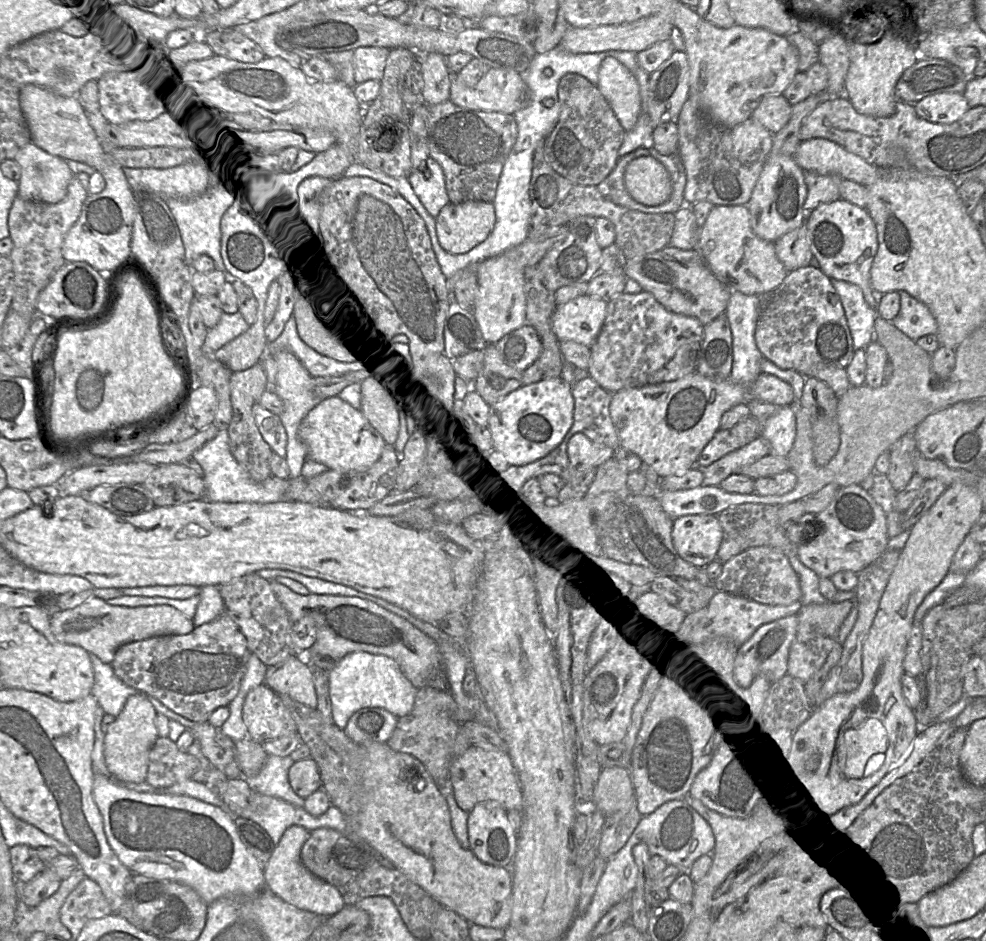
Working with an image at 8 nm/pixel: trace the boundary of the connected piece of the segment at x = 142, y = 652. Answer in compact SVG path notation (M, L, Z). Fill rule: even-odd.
M226 612L186 635L156 636L122 645L111 666L126 685L158 699L173 712L193 721L207 722L219 707L228 706L240 690L250 652L245 636Z

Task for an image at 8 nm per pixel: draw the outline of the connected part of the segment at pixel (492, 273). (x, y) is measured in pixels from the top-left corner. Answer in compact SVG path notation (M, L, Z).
M500 254L479 262L475 266L475 273L478 296L474 316L485 341L495 344L507 333L527 323L524 271L505 255Z

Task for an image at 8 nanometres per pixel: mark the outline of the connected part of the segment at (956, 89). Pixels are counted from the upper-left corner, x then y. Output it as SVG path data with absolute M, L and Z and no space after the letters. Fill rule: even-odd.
M919 59L906 69L895 86L895 96L905 103L917 103L939 93L963 94L968 81L962 70L943 59Z

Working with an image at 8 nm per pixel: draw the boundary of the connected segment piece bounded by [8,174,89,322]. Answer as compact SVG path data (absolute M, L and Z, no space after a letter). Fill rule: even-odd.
M75 174L68 185L66 196L58 203L25 200L19 196L16 196L13 201L8 215L9 236L13 241L13 249L9 258L13 263L14 270L14 297L11 309L27 321L31 322L37 316L36 301L41 290L47 286L54 273L66 263L62 255L63 242L69 229L79 218L88 194L88 190L81 185Z

